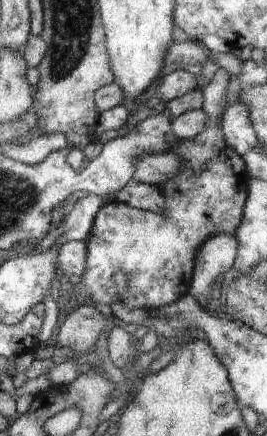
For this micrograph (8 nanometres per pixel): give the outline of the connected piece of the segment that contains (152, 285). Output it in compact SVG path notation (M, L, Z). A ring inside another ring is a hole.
M226 147L221 154L217 154L213 160L209 160L209 162L207 162L207 166L201 170L201 174L197 174L197 176L195 176L195 172L193 172L191 164L189 164L187 160L183 159L183 166L181 166L179 174L177 174L175 178L169 178L165 184L159 185L159 188L161 188L160 193L163 196L163 200L165 200L165 214L163 214L163 216L161 216L161 214L155 214L155 212L123 206L123 204L118 201L113 201L112 203L103 206L103 208L101 208L97 213L92 229L90 230L89 239L86 240L87 256L83 281L84 290L87 294L82 296L76 295L76 298L73 301L75 301L78 306L85 306L85 304L88 304L89 306L97 308L97 305L99 304L111 306L115 300L119 300L119 298L121 298L129 308L145 309L148 312L150 310L157 310L157 308L163 308L163 306L169 306L169 304L177 302L179 298L183 298L185 294L189 293L191 277L193 276L194 260L196 259L196 253L199 246L201 246L201 244L203 244L209 237L215 235L229 234L229 236L236 236L237 229L239 228L243 218L243 209L246 203L249 180L250 176L247 172L246 164L243 162L241 156L239 156L239 154L237 154L237 152L232 148ZM115 272L123 272L123 274L127 276L127 288L121 292L121 296L119 296L119 298L117 298L117 288L115 288L115 282L113 282L113 274L115 274Z

